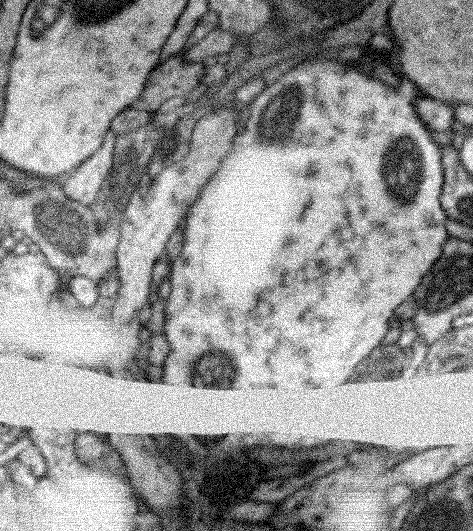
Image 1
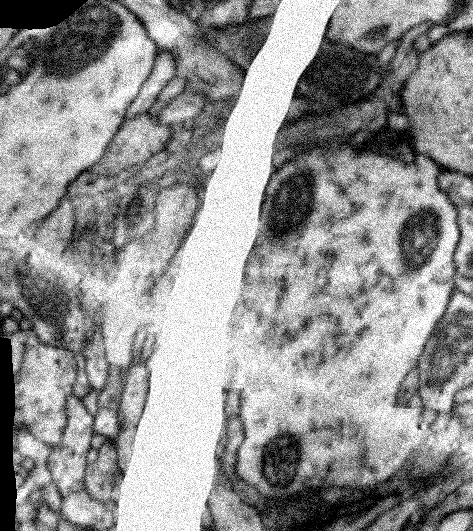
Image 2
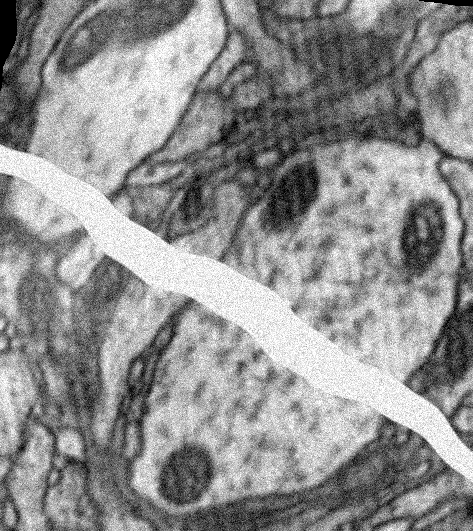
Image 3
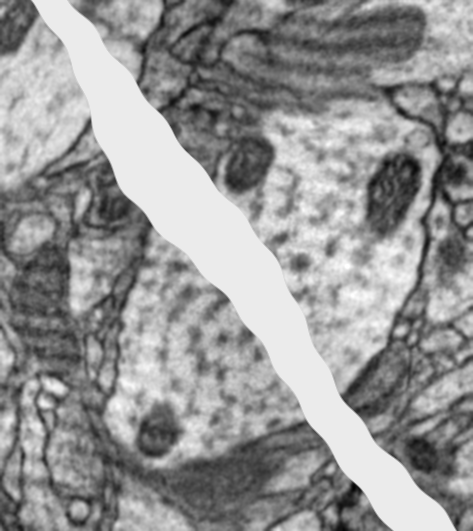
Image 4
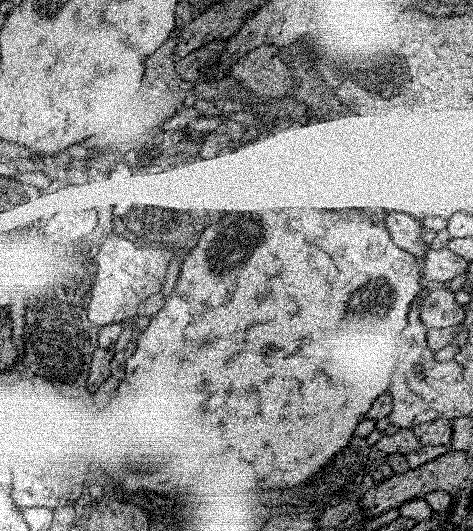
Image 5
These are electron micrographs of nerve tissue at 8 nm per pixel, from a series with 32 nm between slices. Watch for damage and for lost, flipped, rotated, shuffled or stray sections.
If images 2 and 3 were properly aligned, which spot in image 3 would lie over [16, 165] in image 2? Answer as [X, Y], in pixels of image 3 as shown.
[76, 154]

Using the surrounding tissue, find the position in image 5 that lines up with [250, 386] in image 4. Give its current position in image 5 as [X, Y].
[247, 437]

